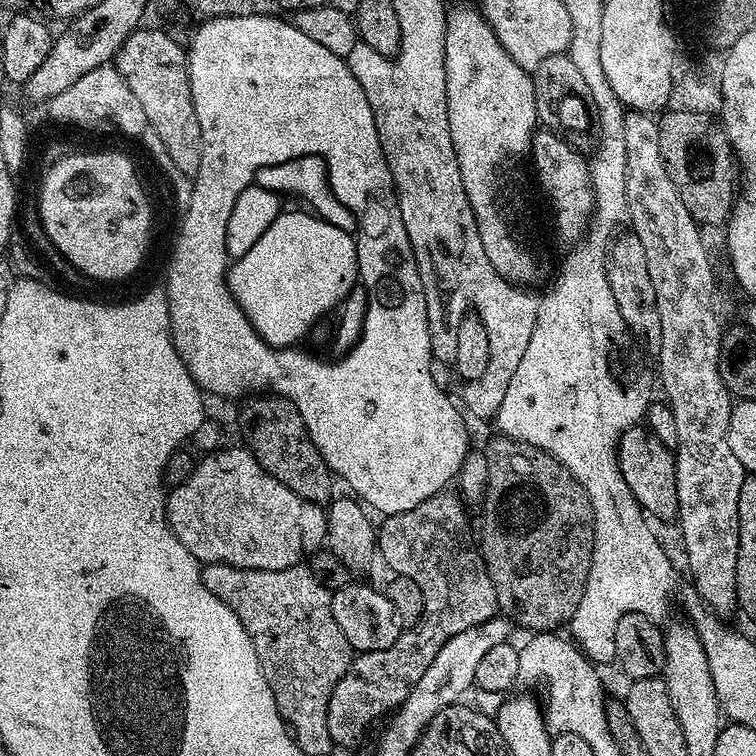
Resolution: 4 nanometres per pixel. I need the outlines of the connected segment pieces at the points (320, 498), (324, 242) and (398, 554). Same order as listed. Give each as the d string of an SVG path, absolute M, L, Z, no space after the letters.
M256 394L245 399L243 404L240 428L244 431L243 443L248 451L256 455L256 461L271 476L278 478L282 486L290 486L294 494L311 504L323 505L333 495L334 472L308 437L306 422L302 422L302 414L298 414L294 402L275 394Z
M281 211L266 232L247 250L233 259L226 273L226 287L246 314L250 326L272 348L293 347L331 308L339 309L356 287L360 278L360 263L356 237L351 232L331 225L320 215L306 212Z
M450 490L450 498L442 498L442 492L426 498L414 510L399 512L393 516L384 516L378 524L378 556L385 560L395 575L405 576L418 582L418 590L422 590L424 599L424 618L416 624L405 627L401 631L398 642L386 650L362 652L353 659L351 666L338 678L338 686L334 686L334 694L330 694L330 706L326 706L326 730L330 730L333 745L344 748L351 746L355 740L364 736L364 731L379 716L391 713L410 694L414 682L426 674L430 662L434 662L434 654L442 650L442 646L454 634L462 634L462 630L470 630L470 626L478 626L487 622L491 616L497 615L494 582L490 582L490 574L484 565L480 549L474 543L474 536L468 533L468 512L465 501L455 491Z

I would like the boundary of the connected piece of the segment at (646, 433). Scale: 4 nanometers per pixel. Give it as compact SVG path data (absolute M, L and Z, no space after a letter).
M637 426L627 428L621 434L616 453L622 478L626 478L626 486L630 486L630 494L638 498L645 513L653 521L675 521L679 517L680 507L676 489L676 457L673 449L664 445L647 427Z

